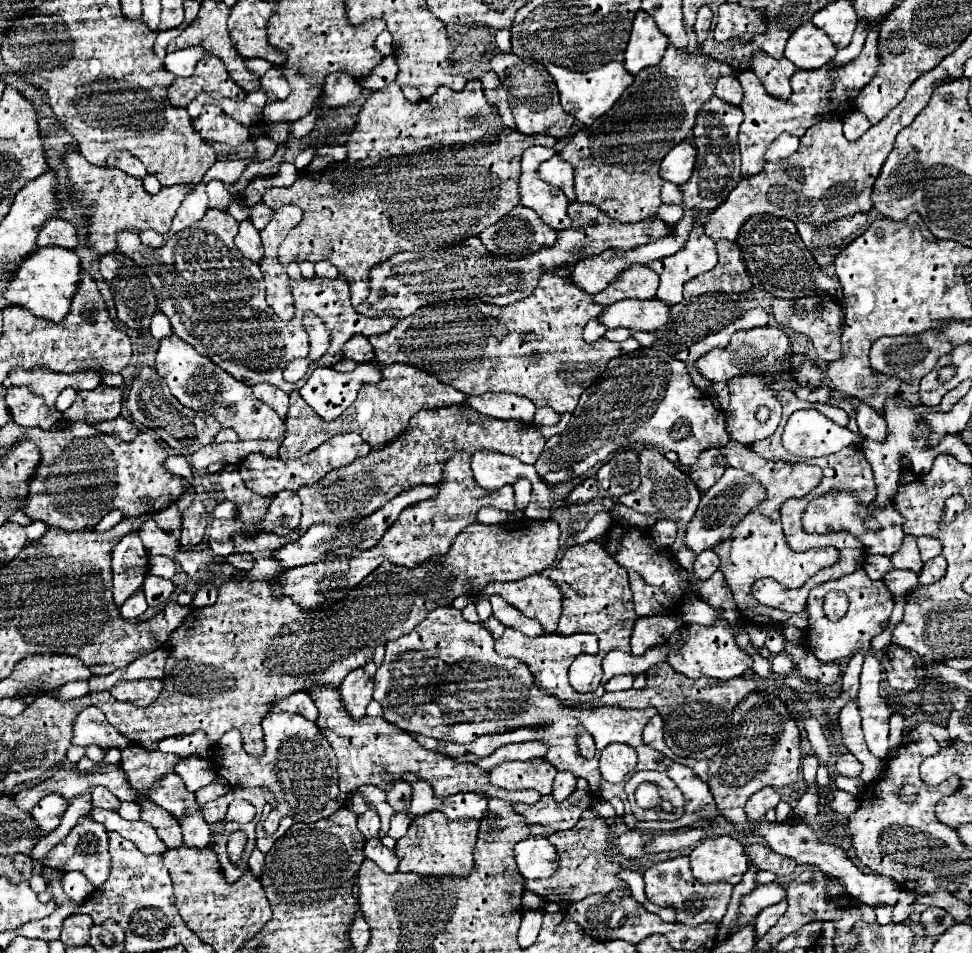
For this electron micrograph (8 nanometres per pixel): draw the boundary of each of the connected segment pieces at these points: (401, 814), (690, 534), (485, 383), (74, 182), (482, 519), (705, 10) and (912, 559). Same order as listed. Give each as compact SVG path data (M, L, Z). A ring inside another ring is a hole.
M407 809L397 811L397 813L393 815L393 819L391 819L391 829L389 829L389 835L391 835L393 839L401 839L401 837L407 833L409 823L411 823L411 819L409 819Z
M729 467L723 477L709 489L703 493L697 515L693 517L693 521L687 527L687 535L685 535L685 543L691 551L701 553L705 549L713 549L717 543L725 541L731 537L733 527L749 513L753 511L759 503L763 503L767 499L767 491L763 489L763 485L751 477L749 473L743 473L739 469Z
M543 273L541 279L539 279L539 287L533 291L533 295L529 295L527 299L521 299L513 305L507 305L507 307L497 307L497 305L487 305L487 303L481 303L479 301L479 317L483 317L483 321L479 321L479 317L467 317L467 321L451 321L451 325L407 325L407 317L401 319L391 331L387 333L381 333L381 335L375 335L375 337L369 337L371 341L371 347L373 347L373 353L375 353L375 359L381 363L381 365L393 365L393 363L405 363L405 365L413 365L413 367L419 367L423 369L425 373L431 373L433 377L437 377L439 381L459 389L461 393L465 395L481 395L481 393L487 393L487 391L493 391L493 393L515 393L515 395L521 395L521 397L527 397L531 399L537 407L553 407L555 413L573 413L575 407L577 407L577 401L581 397L581 393L593 385L593 381L603 373L603 369L607 367L607 363L613 359L613 357L619 357L621 355L621 347L619 343L611 343L607 339L599 339L595 343L585 343L583 341L583 327L587 325L589 319L593 319L597 313L603 311L603 305L597 305L595 301L591 301L591 295L585 293L583 289L579 289L571 277L557 277L555 273Z
M71 149L65 155L65 169L69 171L71 181L71 199L81 203L89 213L89 247L99 255L115 251L115 237L123 229L131 229L141 233L145 229L153 229L157 233L167 233L171 221L183 201L183 197L191 191L193 185L173 185L163 187L157 195L151 195L143 189L141 181L119 171L119 169L103 169L89 165L79 151Z
M479 509L477 521L483 525L503 525L509 521L509 513L503 513L499 509Z
M703 6L699 10L699 14L696 18L694 31L698 44L701 44L707 38L707 32L711 27L711 21L713 19L713 13L709 7Z
M907 535L903 539L901 549L891 557L891 563L895 569L907 569L913 573L919 573L923 567L923 561L919 557L919 549L917 549L917 539Z

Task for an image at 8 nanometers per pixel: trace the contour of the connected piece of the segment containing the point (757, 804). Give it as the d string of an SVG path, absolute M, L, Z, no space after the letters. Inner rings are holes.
M763 787L761 791L757 791L757 793L747 801L747 805L745 805L747 819L753 821L753 823L755 823L755 821L761 821L763 815L767 813L767 809L777 807L779 801L781 801L781 799L779 799L779 795L775 793L773 787Z

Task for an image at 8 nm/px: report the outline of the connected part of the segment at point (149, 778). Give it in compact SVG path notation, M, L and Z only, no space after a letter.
M129 747L129 749L123 749L121 767L125 769L131 785L139 791L145 791L155 781L159 781L159 777L163 777L163 773L171 771L177 761L179 761L179 757L175 757L175 755Z

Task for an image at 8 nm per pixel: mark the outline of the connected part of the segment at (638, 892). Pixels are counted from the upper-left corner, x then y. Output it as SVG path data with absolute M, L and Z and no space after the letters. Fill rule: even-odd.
M625 868L618 874L618 877L631 887L631 893L639 903L643 903L647 899L643 893L643 875L641 873Z

